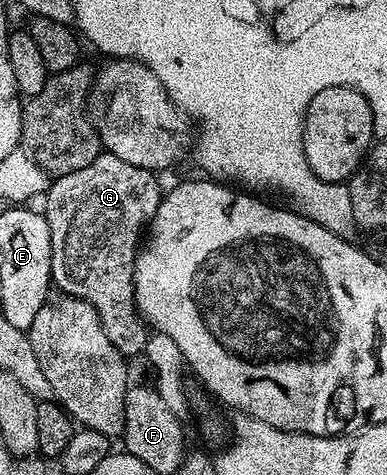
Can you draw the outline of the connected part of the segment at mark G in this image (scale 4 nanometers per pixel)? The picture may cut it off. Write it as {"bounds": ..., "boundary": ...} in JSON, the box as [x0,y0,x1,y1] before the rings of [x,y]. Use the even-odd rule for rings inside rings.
{"bounds":[43,154,163,358],"boundary":[[[102,154],[95,158],[95,162],[91,162],[91,166],[75,170],[75,174],[56,177],[43,196],[43,211],[51,230],[53,284],[61,287],[58,289],[64,295],[85,300],[91,305],[95,314],[99,314],[103,334],[111,338],[111,346],[115,346],[115,350],[119,350],[126,358],[140,357],[151,335],[137,309],[133,279],[143,233],[148,229],[163,195],[163,188],[157,185],[157,179],[154,173],[139,166],[131,166],[131,162],[123,162],[123,158]]]}

